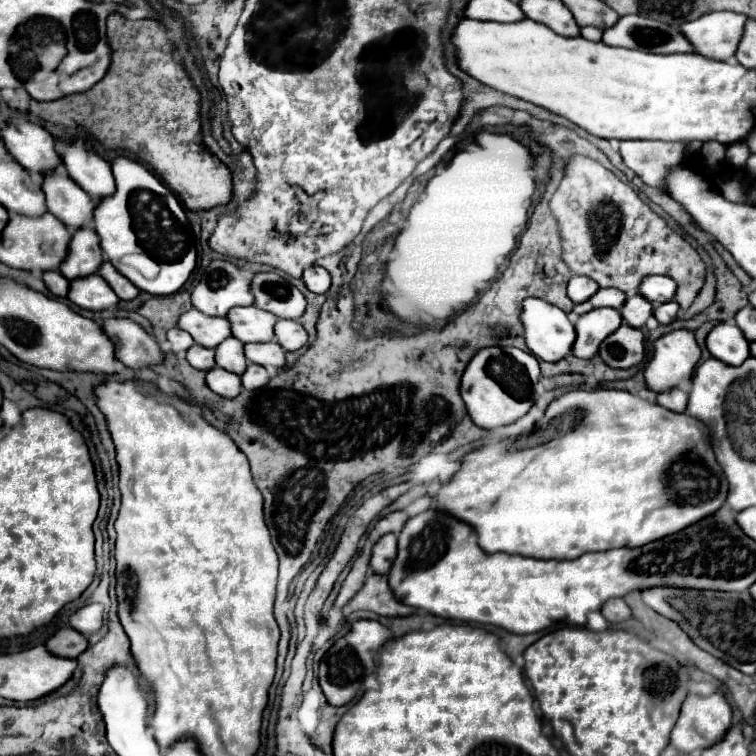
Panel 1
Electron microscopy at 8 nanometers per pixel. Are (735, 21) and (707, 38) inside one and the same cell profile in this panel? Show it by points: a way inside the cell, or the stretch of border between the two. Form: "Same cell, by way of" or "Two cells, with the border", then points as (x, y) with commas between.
Same cell, by way of (721, 28)

